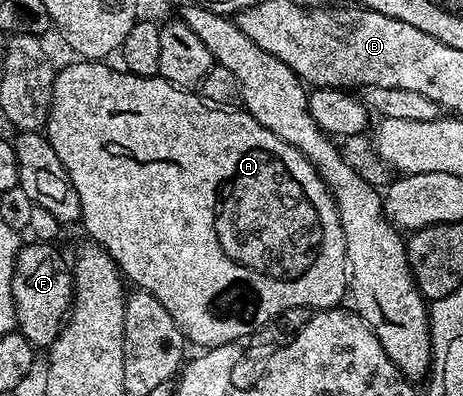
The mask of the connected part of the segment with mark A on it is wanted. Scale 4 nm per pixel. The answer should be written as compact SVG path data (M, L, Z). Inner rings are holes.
M76 62L80 64L68 64L61 72L55 73L52 82L52 102L48 106L48 119L46 121L46 142L50 146L54 146L54 154L58 154L58 158L62 158L62 166L66 170L68 180L74 186L74 190L78 194L78 202L80 203L80 220L84 228L89 232L91 239L100 247L105 248L111 258L120 268L121 273L129 281L136 283L135 287L142 292L149 292L154 298L158 298L158 302L162 302L162 306L166 306L170 318L174 318L174 322L178 322L178 326L182 330L185 341L189 345L201 344L201 349L207 350L217 348L223 344L235 345L236 340L251 337L257 333L264 324L271 322L273 318L282 314L283 311L290 307L306 307L309 310L327 310L337 307L341 303L340 299L345 299L346 293L350 288L350 273L348 270L348 255L346 254L346 238L342 230L342 222L340 215L336 209L336 200L328 191L327 184L321 178L320 173L308 161L301 152L294 146L290 146L286 142L282 142L282 138L278 138L278 134L274 134L270 130L266 130L266 126L259 124L247 110L229 110L227 108L214 108L209 106L195 91L187 88L177 88L168 80L160 76L135 76L133 72L121 70L119 67L111 68L108 62Z

